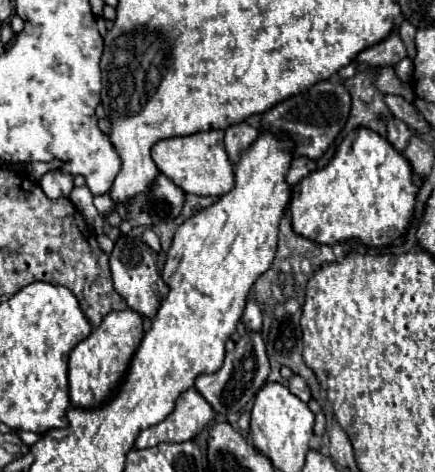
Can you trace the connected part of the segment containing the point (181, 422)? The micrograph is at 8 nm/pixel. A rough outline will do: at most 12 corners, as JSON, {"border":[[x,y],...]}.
{"border":[[192,387],[136,447],[190,441],[212,421],[210,403]]}

